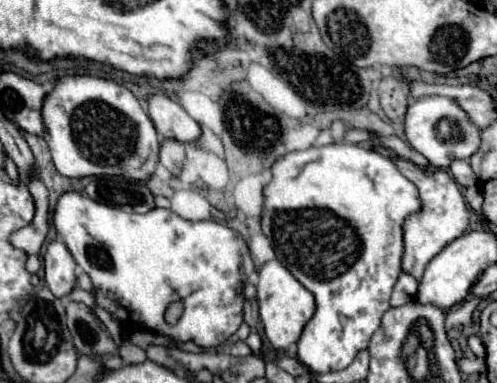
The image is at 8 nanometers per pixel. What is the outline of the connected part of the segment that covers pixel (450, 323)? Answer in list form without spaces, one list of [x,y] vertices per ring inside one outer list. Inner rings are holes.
[[[472,296],[470,298],[471,299],[466,300],[458,308],[446,314],[445,328],[447,331],[456,326],[471,326],[471,324],[473,324],[471,313],[473,313],[481,301]]]

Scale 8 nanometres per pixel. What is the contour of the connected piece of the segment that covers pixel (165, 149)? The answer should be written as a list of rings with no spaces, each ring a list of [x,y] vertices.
[[[163,140],[161,152],[159,152],[159,160],[173,176],[179,176],[181,170],[183,170],[183,162],[185,162],[183,144],[179,144],[175,140]]]

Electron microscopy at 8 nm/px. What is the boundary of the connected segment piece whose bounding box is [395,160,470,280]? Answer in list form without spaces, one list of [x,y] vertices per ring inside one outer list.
[[[395,160],[399,172],[409,178],[421,194],[421,202],[423,202],[423,210],[419,214],[413,214],[411,218],[407,218],[405,226],[403,226],[403,238],[405,238],[405,252],[403,252],[403,272],[413,274],[417,280],[423,276],[425,266],[429,264],[431,258],[435,258],[449,242],[453,242],[455,238],[463,236],[465,230],[469,228],[470,211],[468,209],[457,182],[451,178],[451,174],[447,170],[437,170],[427,174],[425,170],[421,170],[419,166],[407,162],[407,160]]]

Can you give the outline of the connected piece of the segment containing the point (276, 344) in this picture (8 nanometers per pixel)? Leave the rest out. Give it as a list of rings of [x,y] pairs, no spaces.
[[[271,260],[259,270],[259,284],[257,284],[257,302],[259,302],[259,316],[265,326],[265,336],[269,338],[271,346],[275,350],[287,350],[291,344],[295,344],[305,328],[305,324],[315,314],[315,296],[291,274],[287,274],[287,268]]]

